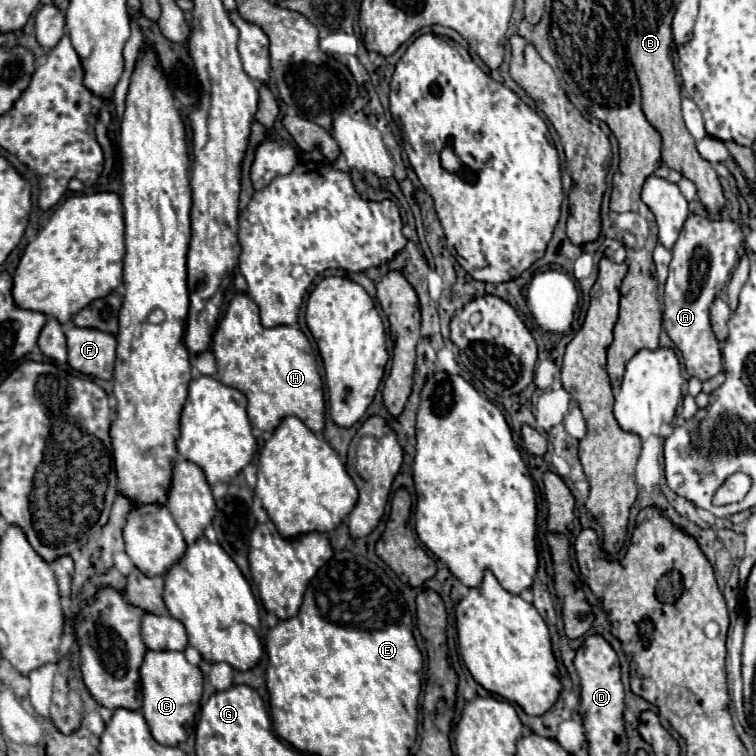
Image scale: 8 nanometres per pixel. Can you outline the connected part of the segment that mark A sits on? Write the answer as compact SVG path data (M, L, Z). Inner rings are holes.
M691 214L673 246L673 260L669 264L669 276L665 282L665 312L663 326L681 350L685 368L699 380L713 378L721 368L721 348L709 324L709 306L721 288L731 280L735 262L739 262L739 248L743 246L743 232L733 220L709 220L699 214Z

